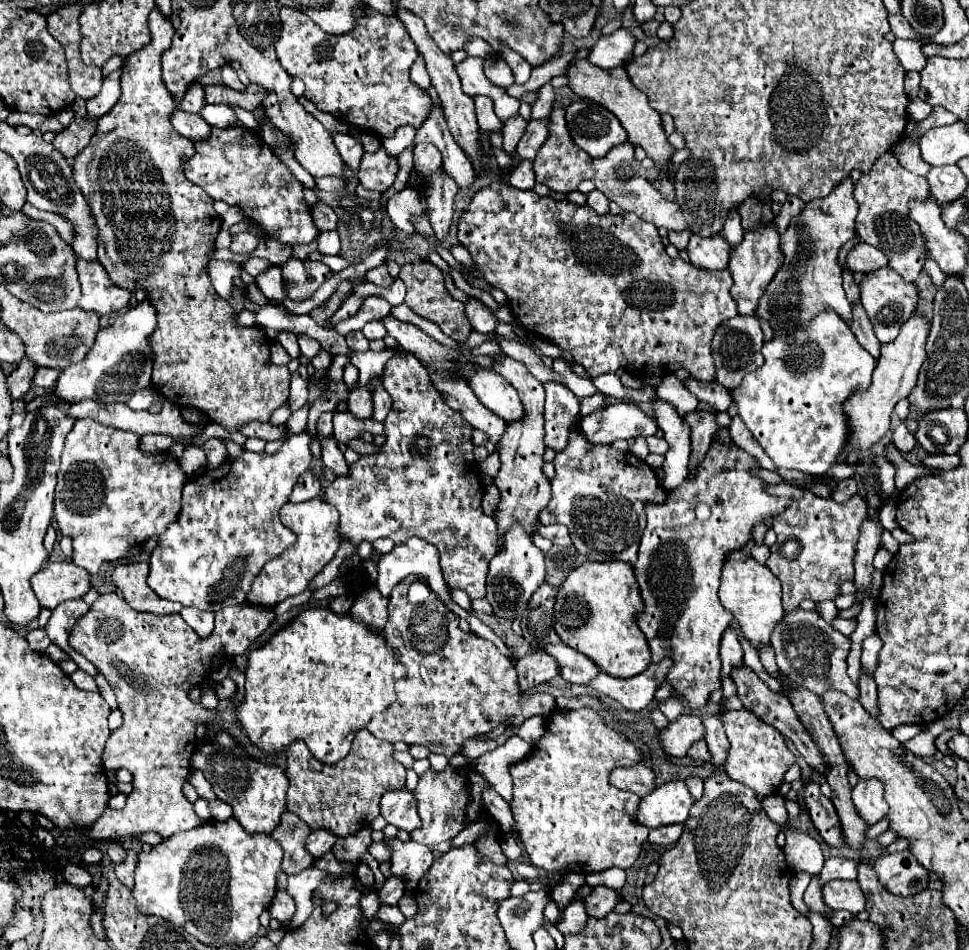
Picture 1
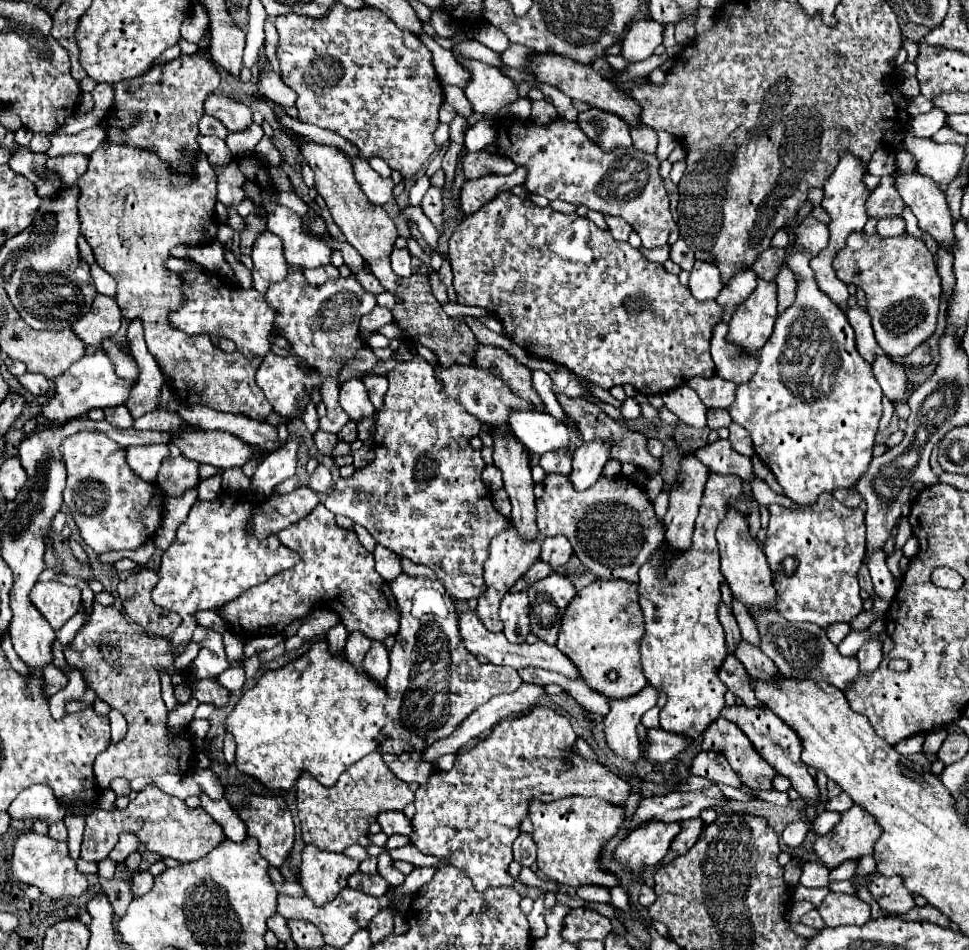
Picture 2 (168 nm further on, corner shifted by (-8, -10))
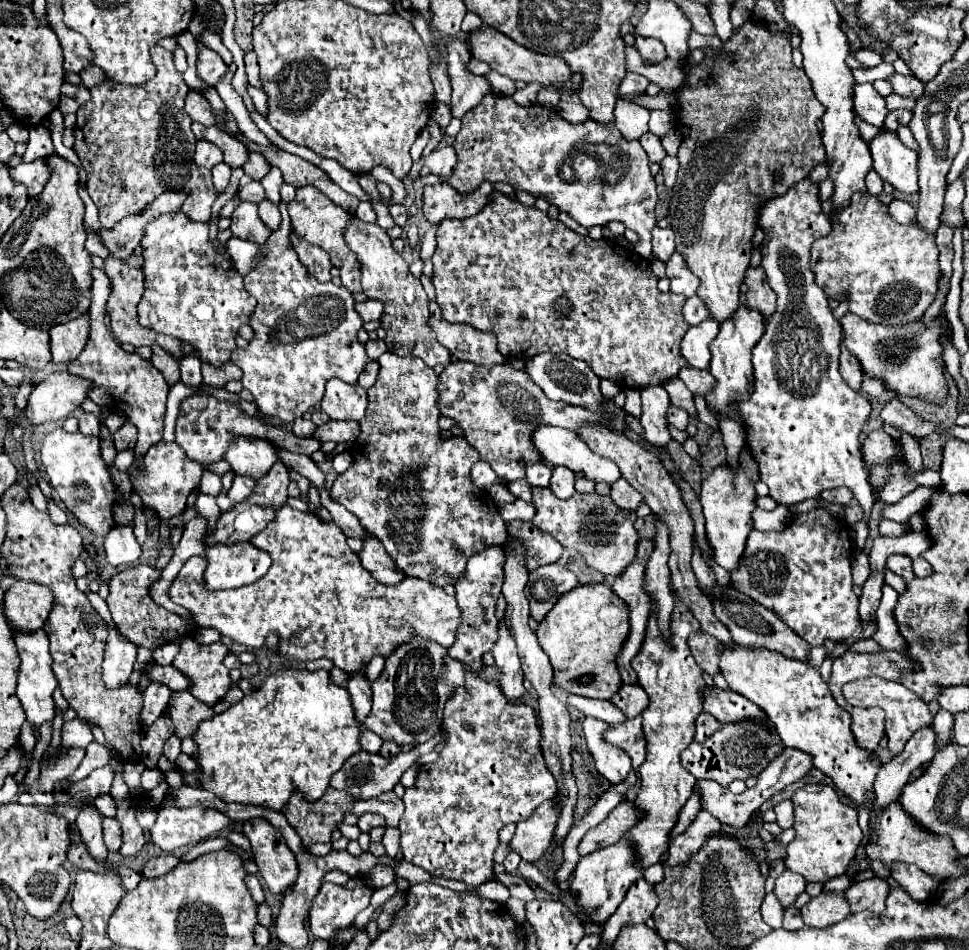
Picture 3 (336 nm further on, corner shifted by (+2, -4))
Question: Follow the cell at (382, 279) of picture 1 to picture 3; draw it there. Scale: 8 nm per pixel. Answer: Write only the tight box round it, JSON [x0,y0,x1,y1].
[287,186,361,292]

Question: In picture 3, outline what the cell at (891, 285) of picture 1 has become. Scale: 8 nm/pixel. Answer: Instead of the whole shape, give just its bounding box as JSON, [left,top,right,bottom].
[811,192,941,324]

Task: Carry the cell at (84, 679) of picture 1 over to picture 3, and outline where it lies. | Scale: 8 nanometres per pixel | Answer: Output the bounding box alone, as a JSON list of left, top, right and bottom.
[61,741,110,783]

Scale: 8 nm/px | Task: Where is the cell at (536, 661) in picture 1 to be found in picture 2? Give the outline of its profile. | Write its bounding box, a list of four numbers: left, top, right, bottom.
[423,682,545,762]

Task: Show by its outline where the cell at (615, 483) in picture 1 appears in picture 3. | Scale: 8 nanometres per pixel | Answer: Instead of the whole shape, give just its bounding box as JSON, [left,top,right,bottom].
[533,488,637,580]

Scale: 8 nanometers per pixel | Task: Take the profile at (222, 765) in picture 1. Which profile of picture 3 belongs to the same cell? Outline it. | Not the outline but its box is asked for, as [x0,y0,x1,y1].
[243,818,297,894]

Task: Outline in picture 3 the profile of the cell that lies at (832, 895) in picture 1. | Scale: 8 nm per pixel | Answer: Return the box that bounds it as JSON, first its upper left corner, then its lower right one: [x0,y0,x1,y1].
[799,894,849,928]

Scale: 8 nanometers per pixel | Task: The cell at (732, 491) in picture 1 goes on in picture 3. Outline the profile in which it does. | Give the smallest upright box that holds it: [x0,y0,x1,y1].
[625,600,703,868]

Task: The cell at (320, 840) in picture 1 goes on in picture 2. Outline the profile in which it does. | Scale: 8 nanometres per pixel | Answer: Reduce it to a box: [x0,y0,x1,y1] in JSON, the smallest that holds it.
[301,844,359,904]

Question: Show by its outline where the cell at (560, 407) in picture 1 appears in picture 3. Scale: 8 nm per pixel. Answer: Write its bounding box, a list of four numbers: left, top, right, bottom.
[525,464,551,488]

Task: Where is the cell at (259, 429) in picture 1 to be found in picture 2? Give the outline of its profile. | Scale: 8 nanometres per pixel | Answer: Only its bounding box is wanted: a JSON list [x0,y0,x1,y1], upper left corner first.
[133,410,183,432]

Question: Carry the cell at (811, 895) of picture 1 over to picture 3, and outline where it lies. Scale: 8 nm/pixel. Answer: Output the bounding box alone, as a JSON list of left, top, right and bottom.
[783,908,803,930]

